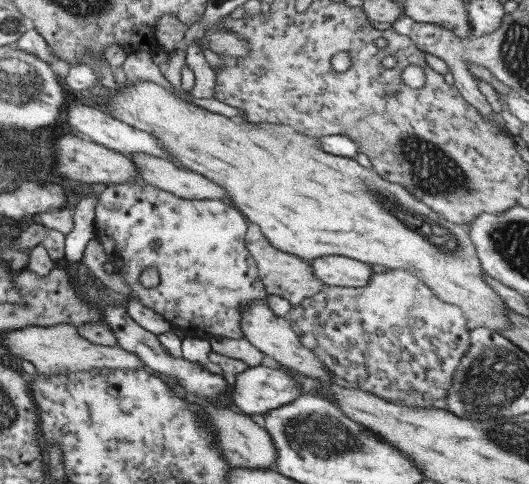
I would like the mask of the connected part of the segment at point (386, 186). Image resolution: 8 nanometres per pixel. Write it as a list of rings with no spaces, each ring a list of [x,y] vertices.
[[[139,80],[139,82],[131,84],[131,86],[120,85],[107,94],[107,102],[104,104],[110,116],[114,119],[120,120],[137,130],[151,133],[157,141],[161,141],[161,145],[166,148],[166,152],[179,160],[183,168],[187,168],[189,171],[209,178],[213,184],[217,184],[217,186],[225,189],[225,191],[227,191],[227,198],[233,202],[235,208],[237,208],[247,220],[255,223],[255,225],[259,227],[259,230],[263,233],[263,237],[267,239],[267,242],[273,248],[297,256],[304,261],[315,260],[315,258],[323,256],[346,256],[347,258],[358,260],[368,265],[379,264],[379,266],[385,266],[388,270],[409,270],[409,272],[413,272],[419,280],[423,280],[430,290],[433,290],[439,300],[460,308],[463,316],[465,316],[465,320],[467,320],[465,321],[465,328],[467,328],[467,330],[487,328],[487,330],[501,335],[501,330],[507,330],[507,328],[509,328],[509,319],[507,319],[505,304],[503,304],[501,297],[487,285],[487,281],[485,281],[485,277],[483,277],[484,270],[479,264],[479,259],[477,259],[475,249],[473,249],[473,243],[471,243],[471,239],[469,239],[469,235],[467,235],[467,230],[464,226],[447,222],[447,220],[437,215],[436,212],[427,208],[423,202],[419,202],[419,200],[415,200],[411,194],[407,194],[400,184],[387,182],[387,180],[381,178],[381,176],[377,176],[371,168],[364,168],[351,158],[332,156],[319,151],[319,148],[317,148],[319,144],[317,144],[316,137],[301,136],[301,134],[297,134],[297,132],[291,132],[291,128],[281,128],[281,126],[284,126],[281,124],[267,124],[267,122],[263,122],[263,124],[253,126],[253,124],[247,124],[247,122],[243,120],[239,123],[232,122],[232,120],[226,116],[211,113],[195,104],[191,104],[191,102],[185,102],[177,98],[170,89],[163,88],[163,86],[155,84],[155,82],[141,82],[141,80]]]

